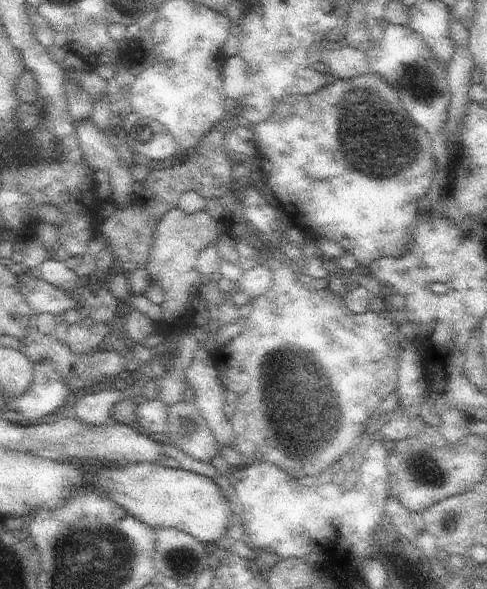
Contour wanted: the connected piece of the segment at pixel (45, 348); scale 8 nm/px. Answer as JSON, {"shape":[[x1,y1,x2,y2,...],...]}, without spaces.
{"shape":[[32,313,30,316,29,326,27,329,27,337,20,340,25,345,24,353,35,363,49,362,54,370,56,370,62,379,68,384,69,389,86,389,94,383,102,383,102,381,114,381,120,379,120,373,131,366,131,361,124,359,124,355,119,348,102,350,94,355,74,353,68,344,57,340,54,335,49,336,37,328,37,314]]}

